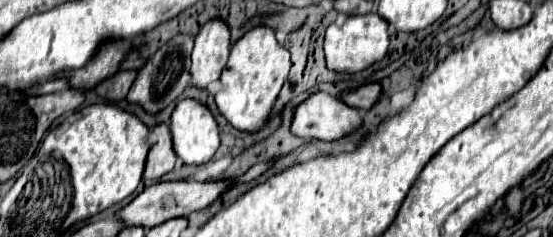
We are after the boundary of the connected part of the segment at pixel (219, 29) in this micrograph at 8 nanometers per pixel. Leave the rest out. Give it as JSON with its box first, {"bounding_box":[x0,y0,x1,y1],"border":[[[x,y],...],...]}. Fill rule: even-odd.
{"bounding_box":[192,17,230,87],"border":[[[212,17],[196,35],[192,51],[192,83],[208,87],[216,81],[230,55],[230,27],[222,17]]]}

